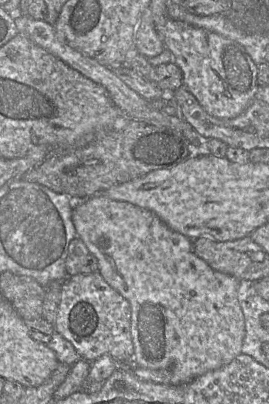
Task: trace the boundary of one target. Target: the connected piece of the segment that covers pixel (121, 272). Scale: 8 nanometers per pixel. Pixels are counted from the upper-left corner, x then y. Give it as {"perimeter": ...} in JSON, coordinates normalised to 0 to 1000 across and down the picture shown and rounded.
{"perimeter":[[[353,480],[301,498],[275,498],[264,537],[286,587],[316,601],[327,619],[361,639],[364,671],[379,686],[413,710],[465,735],[487,755],[487,829],[498,854],[491,906],[520,906],[554,913],[628,913],[636,921],[632,950],[658,955],[703,948],[766,921],[814,913],[851,901],[900,874],[900,854],[914,819],[911,787],[892,757],[892,745],[907,700],[870,683],[796,668],[755,641],[740,639],[721,626],[714,592],[636,567],[569,525],[465,498],[409,493],[379,480]]]}

